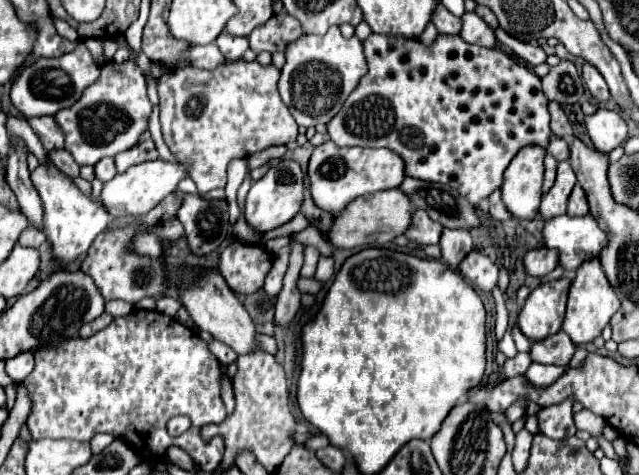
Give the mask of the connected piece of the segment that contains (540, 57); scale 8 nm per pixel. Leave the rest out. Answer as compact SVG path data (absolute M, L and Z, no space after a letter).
M500 26L494 30L494 34L496 34L496 40L500 42L500 44L504 44L504 46L508 46L516 56L520 56L522 60L526 60L528 64L532 64L532 66L536 66L536 64L542 64L544 60L546 60L546 50L544 48L540 48L538 44L534 46L534 44L528 44L528 42L522 42L522 40L518 40L518 38L514 38L514 36L510 36L508 32L504 32Z

